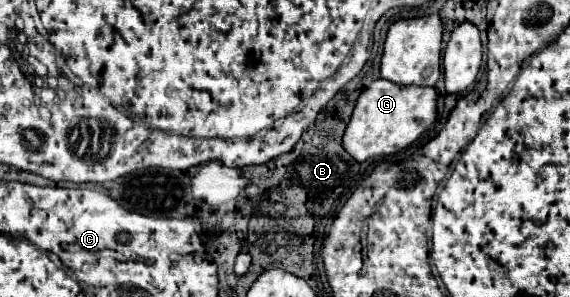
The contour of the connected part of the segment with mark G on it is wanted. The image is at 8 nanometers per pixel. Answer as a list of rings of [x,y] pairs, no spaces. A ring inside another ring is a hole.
[[[376,79],[368,89],[364,89],[356,101],[354,113],[350,117],[350,123],[344,131],[342,145],[344,149],[356,159],[366,161],[376,155],[392,155],[402,149],[406,149],[410,143],[414,143],[438,117],[438,93],[434,87],[420,87],[420,85],[398,85],[388,79]],[[416,119],[422,121],[422,125],[416,125]]]

